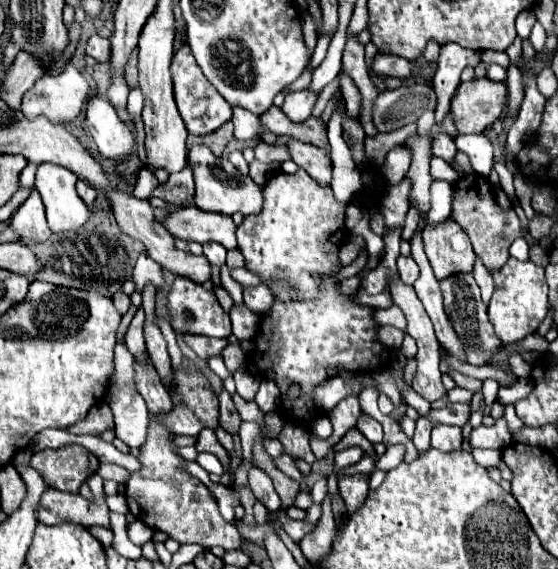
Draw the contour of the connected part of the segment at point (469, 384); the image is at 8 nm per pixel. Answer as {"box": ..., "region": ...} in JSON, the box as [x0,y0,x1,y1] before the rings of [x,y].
{"box":[448,369,483,413],"region":[[[451,369],[448,374],[453,378],[457,386],[473,392],[474,397],[471,402],[471,413],[477,411],[483,398],[482,381],[472,377],[464,376],[453,369]]]}

